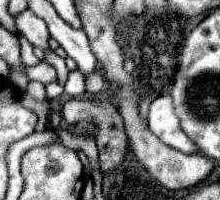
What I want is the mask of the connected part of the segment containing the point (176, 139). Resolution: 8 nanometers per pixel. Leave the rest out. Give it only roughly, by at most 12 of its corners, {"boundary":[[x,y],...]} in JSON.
{"boundary":[[161,95],[147,117],[151,133],[183,153],[197,145],[181,131],[172,98]]}

